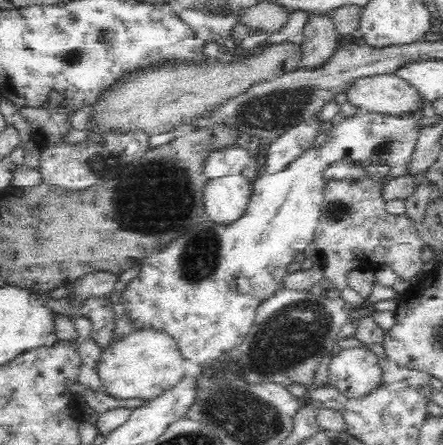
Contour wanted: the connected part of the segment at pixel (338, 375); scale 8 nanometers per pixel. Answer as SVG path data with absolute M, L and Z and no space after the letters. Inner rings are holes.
M354 346L344 350L337 350L328 365L328 381L344 396L364 398L374 387L382 385L378 358L369 348Z

